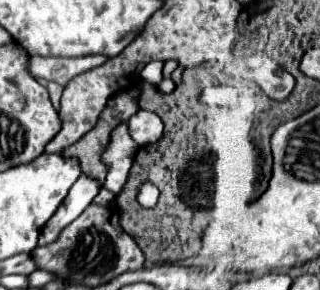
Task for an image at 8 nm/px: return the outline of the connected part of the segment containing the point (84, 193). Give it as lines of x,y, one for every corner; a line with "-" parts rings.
81,175
75,181
75,185
71,187
71,191
69,191
67,199
63,201
63,205
57,209
57,213
43,227
43,233
39,235
39,245
53,243
55,237
59,237
61,229
65,229
67,223
71,223
73,219
77,219
85,211
85,207
95,199
99,189
101,189
99,181
95,181
93,177

